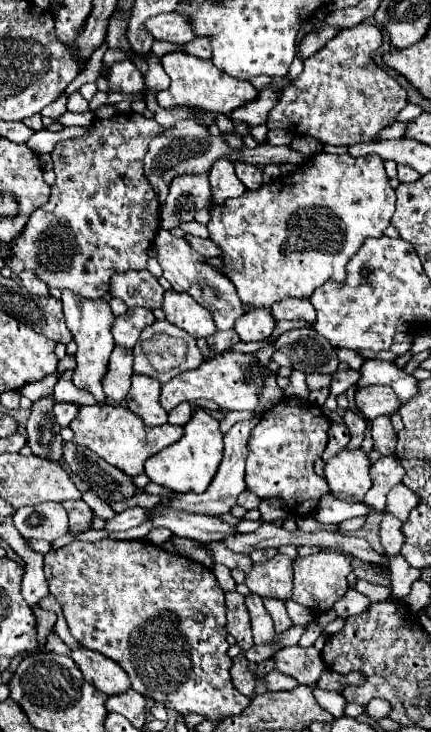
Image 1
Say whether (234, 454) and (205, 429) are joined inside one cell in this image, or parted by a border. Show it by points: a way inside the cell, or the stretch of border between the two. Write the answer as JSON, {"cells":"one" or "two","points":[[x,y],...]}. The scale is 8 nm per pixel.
{"cells":"two","points":[[178,494],[199,494],[207,490],[223,458],[224,433]]}

